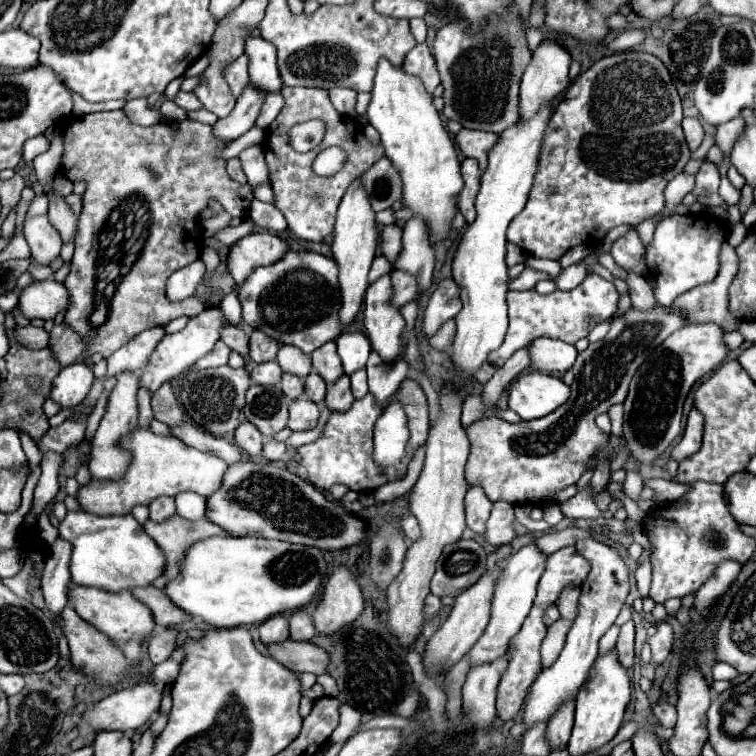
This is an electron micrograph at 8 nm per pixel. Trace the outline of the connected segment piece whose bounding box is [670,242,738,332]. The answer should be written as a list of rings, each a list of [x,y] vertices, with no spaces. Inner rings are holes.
[[[728,242],[722,246],[722,254],[720,254],[720,256],[722,256],[722,258],[720,258],[722,264],[720,264],[718,276],[716,276],[712,282],[708,282],[708,284],[696,286],[696,288],[680,294],[670,308],[676,310],[676,312],[686,320],[686,324],[696,324],[696,322],[712,320],[712,322],[720,324],[722,328],[726,328],[726,332],[732,332],[732,330],[738,328],[738,322],[734,320],[734,316],[732,316],[730,310],[728,310],[728,286],[730,286],[730,282],[732,282],[732,278],[734,278],[734,274],[736,274],[736,270],[738,270],[738,258],[736,258],[734,248],[732,248]]]

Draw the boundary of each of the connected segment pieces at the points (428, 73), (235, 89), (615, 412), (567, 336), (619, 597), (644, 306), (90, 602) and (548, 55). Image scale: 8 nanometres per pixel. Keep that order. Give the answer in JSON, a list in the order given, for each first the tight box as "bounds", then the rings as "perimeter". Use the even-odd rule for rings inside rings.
[{"bounds":[402,44,440,96],"perimeter":[[[416,44],[408,54],[406,60],[402,64],[402,70],[406,74],[414,74],[420,76],[426,92],[432,96],[434,88],[440,84],[440,76],[436,70],[436,60],[430,52],[430,48],[426,44]]]},{"bounds":[222,54,250,96],"perimeter":[[[242,54],[238,60],[226,64],[222,74],[224,74],[224,80],[228,82],[232,94],[240,96],[244,86],[250,82],[250,78],[248,78],[248,58]]]},{"bounds":[608,404,622,436],"perimeter":[[[616,404],[608,410],[608,416],[612,420],[612,436],[622,436],[622,404]]]},{"bounds":[476,274,618,382],"perimeter":[[[590,274],[580,286],[576,286],[574,290],[568,290],[568,292],[556,290],[556,292],[544,296],[544,294],[534,292],[534,290],[528,290],[528,292],[512,292],[510,290],[508,292],[508,318],[510,318],[510,324],[508,324],[504,344],[498,350],[490,352],[486,364],[478,370],[476,380],[478,382],[488,382],[494,376],[494,372],[498,368],[502,368],[502,364],[516,350],[532,344],[538,336],[558,338],[558,340],[568,342],[568,344],[574,344],[580,338],[586,338],[588,332],[596,324],[600,324],[602,320],[610,318],[616,312],[616,306],[618,306],[618,292],[616,292],[614,284],[604,280],[598,274]]]},{"bounds":[522,540,630,732],"perimeter":[[[580,540],[576,542],[576,552],[582,554],[592,570],[582,584],[582,596],[580,596],[580,606],[578,606],[578,616],[568,632],[566,646],[558,660],[540,672],[540,676],[534,680],[530,688],[530,698],[522,710],[522,724],[526,726],[526,732],[538,724],[538,722],[550,722],[550,716],[554,716],[554,710],[558,710],[562,704],[576,700],[580,686],[584,684],[596,656],[598,656],[598,640],[600,636],[614,624],[616,616],[620,614],[624,600],[630,590],[628,582],[628,568],[624,560],[616,554],[614,548],[596,542],[596,540]]]},{"bounds":[626,272,658,310],"perimeter":[[[628,272],[626,284],[630,288],[630,298],[632,298],[632,306],[634,308],[638,308],[638,310],[650,310],[650,308],[658,306],[658,302],[654,300],[652,288],[648,286],[648,282],[642,276]]]},{"bounds":[68,582,154,642],"perimeter":[[[70,582],[68,586],[68,602],[86,622],[94,624],[100,632],[108,634],[114,642],[128,642],[134,634],[148,636],[154,630],[154,618],[146,604],[138,602],[130,592],[106,592],[102,588],[86,588]]]},{"bounds":[520,40,570,120],"perimeter":[[[546,40],[534,50],[532,62],[528,64],[520,82],[520,120],[534,118],[534,114],[538,114],[542,106],[552,104],[552,100],[568,88],[570,84],[568,68],[570,68],[570,54],[564,48],[560,48],[556,42]]]}]

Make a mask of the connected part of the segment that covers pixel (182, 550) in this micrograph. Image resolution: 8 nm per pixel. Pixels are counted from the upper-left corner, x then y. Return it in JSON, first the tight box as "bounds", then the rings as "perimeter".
{"bounds":[144,514,226,588],"perimeter":[[[174,514],[170,520],[164,520],[162,524],[156,524],[154,520],[146,520],[144,530],[154,542],[162,548],[166,556],[166,566],[160,578],[156,578],[152,584],[156,588],[162,588],[166,582],[170,582],[174,576],[178,576],[180,562],[186,554],[186,550],[202,538],[226,534],[220,526],[208,522],[208,520],[182,520],[182,516]]]}

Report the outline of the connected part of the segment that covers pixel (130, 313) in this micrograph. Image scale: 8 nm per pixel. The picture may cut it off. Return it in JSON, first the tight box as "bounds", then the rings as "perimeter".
{"bounds":[62,110,254,360],"perimeter":[[[124,110],[86,114],[68,124],[64,130],[62,174],[70,180],[84,180],[88,184],[84,192],[84,210],[78,218],[76,252],[70,274],[64,280],[64,286],[70,292],[66,324],[90,342],[90,348],[78,360],[84,360],[94,352],[108,358],[142,330],[166,326],[180,316],[196,316],[206,308],[198,296],[172,304],[164,288],[172,272],[188,266],[200,256],[202,236],[192,236],[190,230],[200,212],[208,208],[210,200],[218,200],[230,216],[248,216],[254,196],[248,186],[234,182],[226,174],[226,160],[220,154],[228,144],[230,140],[214,136],[212,126],[196,120],[138,126],[128,120]]]}

